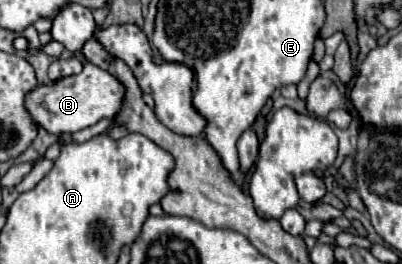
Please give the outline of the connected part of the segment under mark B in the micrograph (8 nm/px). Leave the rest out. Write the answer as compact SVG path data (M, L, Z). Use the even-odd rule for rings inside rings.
M87 62L83 66L83 72L77 76L61 78L59 82L47 86L37 86L33 92L29 92L25 106L29 108L29 114L41 128L59 136L65 132L73 134L81 128L93 126L101 118L113 118L121 110L123 96L125 96L125 86L119 82L117 76Z

